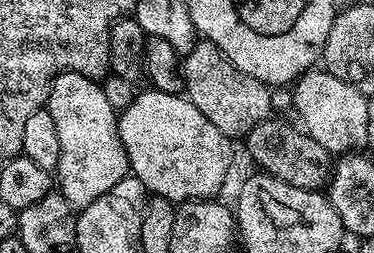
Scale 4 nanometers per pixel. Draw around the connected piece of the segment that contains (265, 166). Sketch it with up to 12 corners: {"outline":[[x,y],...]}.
{"outline":[[270,117],[243,143],[264,174],[321,191],[330,153]]}

